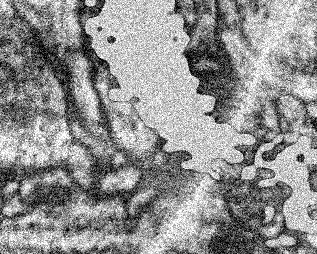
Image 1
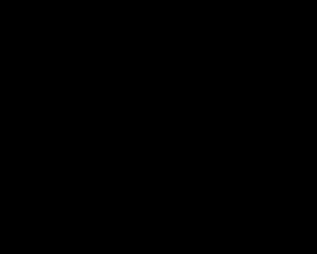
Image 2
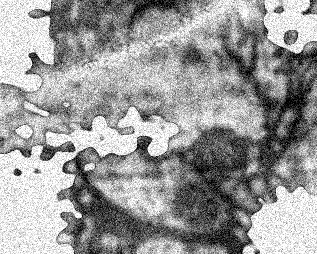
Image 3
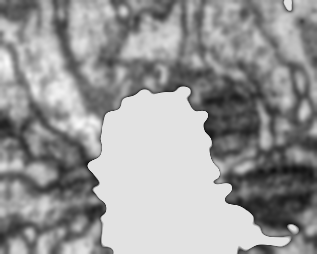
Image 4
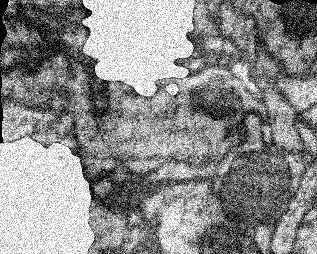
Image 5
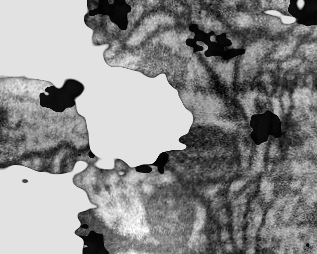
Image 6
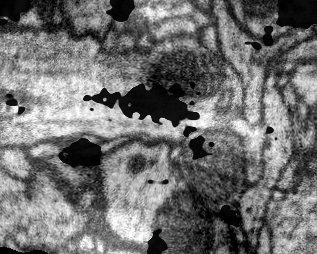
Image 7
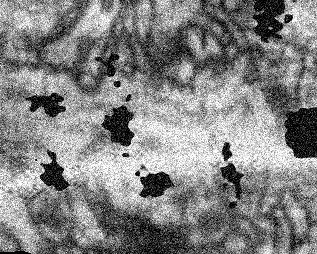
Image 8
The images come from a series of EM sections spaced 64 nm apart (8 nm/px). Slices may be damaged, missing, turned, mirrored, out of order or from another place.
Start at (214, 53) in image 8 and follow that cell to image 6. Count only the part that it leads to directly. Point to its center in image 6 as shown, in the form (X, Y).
(155, 20)

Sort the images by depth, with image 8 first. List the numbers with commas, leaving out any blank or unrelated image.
8, 3, 6, 7, 5, 1, 4

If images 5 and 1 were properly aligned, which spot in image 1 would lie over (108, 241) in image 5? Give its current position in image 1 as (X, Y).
(95, 244)

